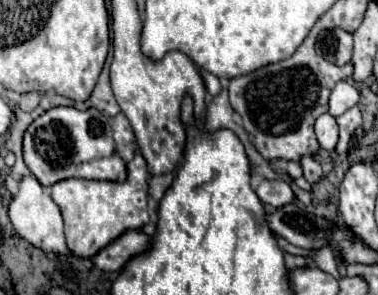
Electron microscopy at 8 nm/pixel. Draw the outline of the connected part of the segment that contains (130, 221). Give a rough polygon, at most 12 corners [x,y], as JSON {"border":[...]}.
{"border":[[147,163],[123,183],[65,179],[51,199],[71,257],[149,223]]}

